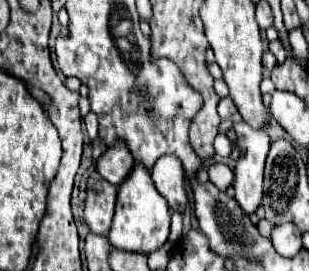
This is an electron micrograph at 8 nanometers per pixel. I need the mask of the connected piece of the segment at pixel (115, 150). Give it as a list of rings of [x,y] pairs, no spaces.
[[[116,143],[110,149],[104,151],[104,155],[98,159],[96,171],[112,185],[120,185],[132,171],[134,167],[134,157],[126,149],[124,143]]]

